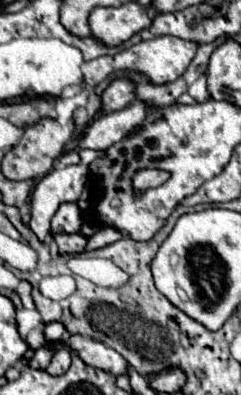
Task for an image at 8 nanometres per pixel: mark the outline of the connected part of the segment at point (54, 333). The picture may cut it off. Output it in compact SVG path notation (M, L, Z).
M59 321L47 323L47 325L45 325L45 339L47 339L49 343L55 343L55 341L59 341L59 339L63 337L65 331L67 331L67 329L65 329Z

